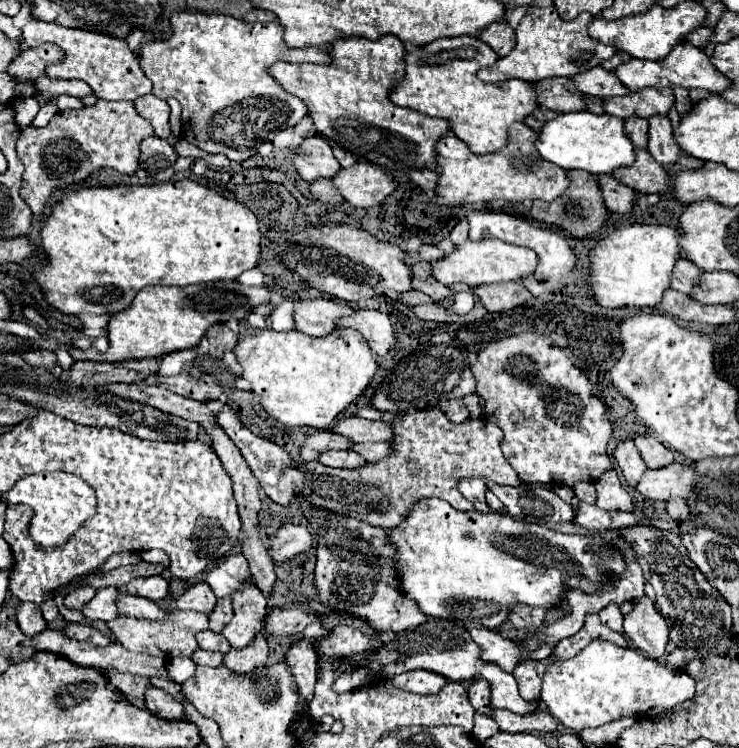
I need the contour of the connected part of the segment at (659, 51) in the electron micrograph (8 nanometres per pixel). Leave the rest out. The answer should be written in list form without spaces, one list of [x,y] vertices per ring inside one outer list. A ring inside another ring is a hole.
[[[698,1],[678,3],[672,9],[664,9],[664,7],[654,5],[644,13],[636,13],[636,15],[614,19],[614,21],[594,17],[590,21],[588,35],[592,39],[606,43],[606,45],[612,45],[616,49],[626,51],[630,57],[636,57],[636,59],[664,59],[670,53],[674,43],[680,43],[684,35],[688,35],[690,31],[694,31],[702,25],[704,17],[706,17],[706,11]]]

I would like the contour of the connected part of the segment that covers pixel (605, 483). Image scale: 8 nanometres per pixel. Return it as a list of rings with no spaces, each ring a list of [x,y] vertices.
[[[611,470],[595,481],[598,493],[598,507],[608,511],[634,511],[636,505],[630,501],[630,495],[624,491],[616,471]]]

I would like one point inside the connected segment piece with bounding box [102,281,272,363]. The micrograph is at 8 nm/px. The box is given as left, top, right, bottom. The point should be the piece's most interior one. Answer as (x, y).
(161, 319)

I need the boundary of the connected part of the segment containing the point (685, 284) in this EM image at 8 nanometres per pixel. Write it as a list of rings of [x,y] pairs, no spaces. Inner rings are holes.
[[[680,257],[674,265],[674,271],[672,271],[672,277],[670,277],[670,287],[680,291],[680,293],[690,295],[690,291],[694,287],[694,279],[698,279],[700,273],[702,271],[698,271],[698,267],[694,267],[694,263]]]

